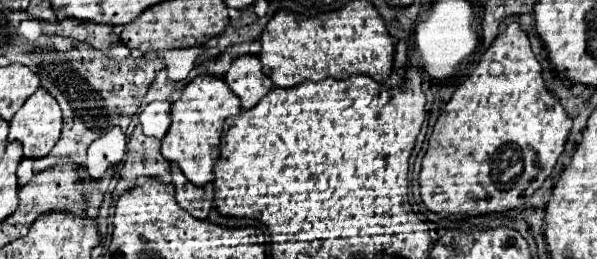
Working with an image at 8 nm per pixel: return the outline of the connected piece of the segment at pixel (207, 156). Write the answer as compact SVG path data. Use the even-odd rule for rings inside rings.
M199 74L183 86L179 100L175 100L171 106L171 126L161 142L163 158L169 162L177 162L187 180L195 186L205 186L207 182L213 182L213 166L219 160L223 120L239 112L239 98L235 98L235 94L221 78L215 78L211 74Z

